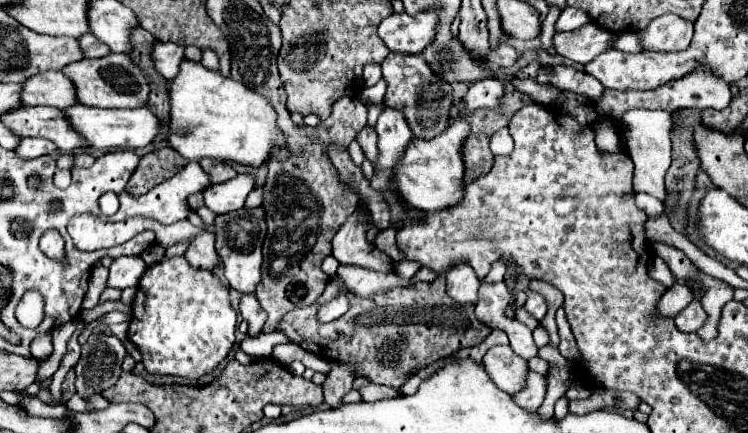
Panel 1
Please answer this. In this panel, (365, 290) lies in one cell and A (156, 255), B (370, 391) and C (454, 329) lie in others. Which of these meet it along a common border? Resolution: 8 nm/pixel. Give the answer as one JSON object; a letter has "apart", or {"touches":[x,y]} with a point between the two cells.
{"A":"apart","B":"apart","C":{"touches":[371,295]}}

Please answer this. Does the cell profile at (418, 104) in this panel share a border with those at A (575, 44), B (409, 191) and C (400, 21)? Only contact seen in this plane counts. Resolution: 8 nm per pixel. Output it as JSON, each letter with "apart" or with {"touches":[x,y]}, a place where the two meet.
{"A":"apart","B":{"touches":[437,135]},"C":{"touches":[404,54]}}

